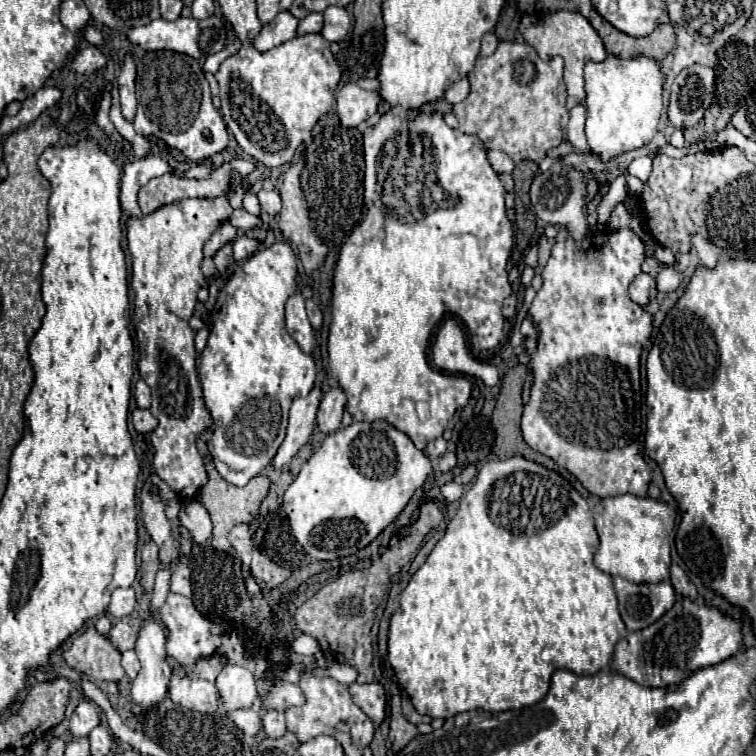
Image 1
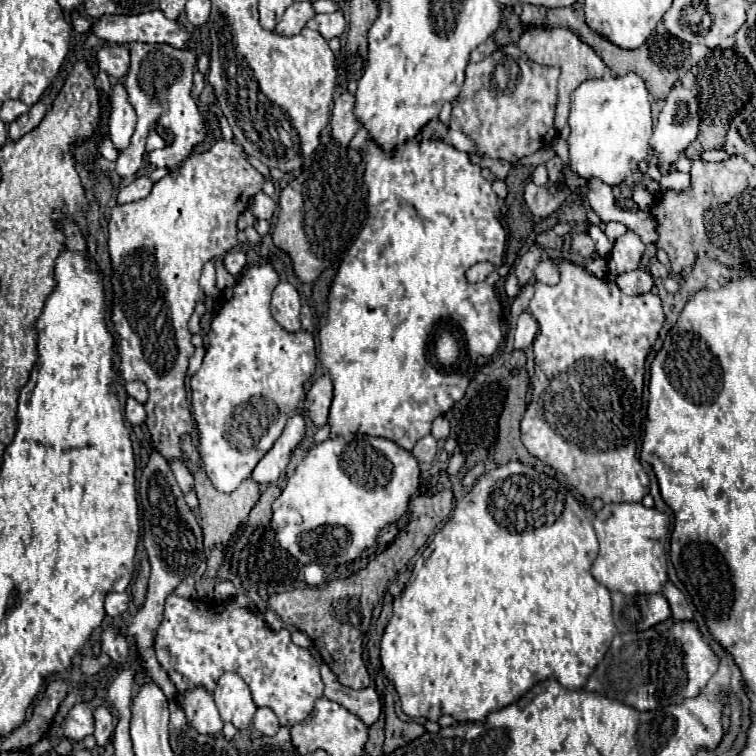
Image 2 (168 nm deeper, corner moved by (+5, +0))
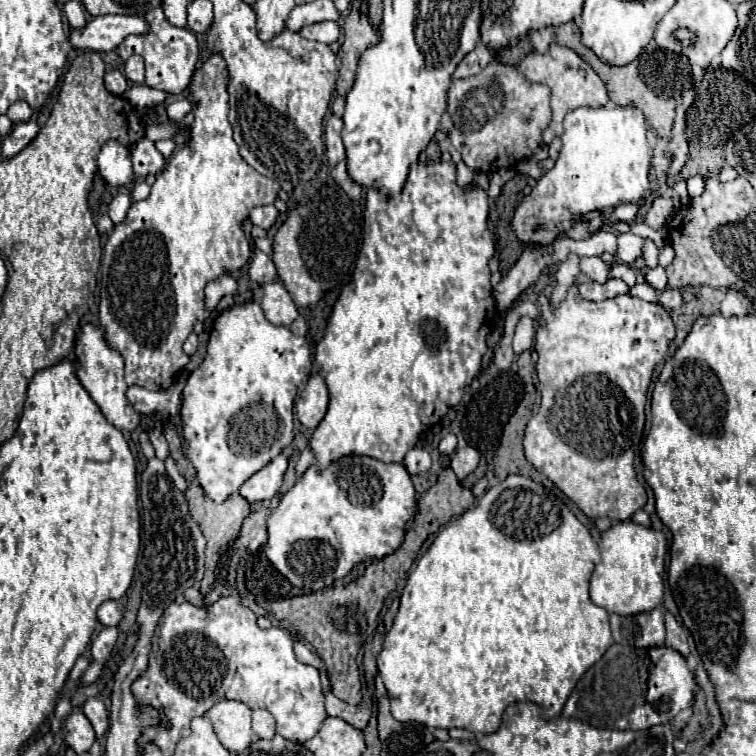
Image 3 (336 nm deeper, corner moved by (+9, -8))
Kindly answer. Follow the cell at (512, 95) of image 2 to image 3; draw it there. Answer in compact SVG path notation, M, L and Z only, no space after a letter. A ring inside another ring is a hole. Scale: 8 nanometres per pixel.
M493 61L479 75L451 81L443 115L443 119L449 119L445 125L447 137L473 171L493 173L513 167L517 161L529 159L543 143L541 133L551 121L549 97L547 85L531 83L515 67Z

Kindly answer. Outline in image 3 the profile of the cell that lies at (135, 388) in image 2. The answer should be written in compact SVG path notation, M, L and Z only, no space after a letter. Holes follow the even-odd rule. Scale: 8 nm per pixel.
M176 379L168 389L160 392L149 391L145 387L129 387L127 399L139 413L145 415L160 413L166 418L173 419L179 416L178 407L181 404L184 385L184 379Z

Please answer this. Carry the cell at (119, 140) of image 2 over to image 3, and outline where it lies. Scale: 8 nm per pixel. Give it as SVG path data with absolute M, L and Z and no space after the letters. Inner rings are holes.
M117 141L105 143L99 153L99 173L111 187L127 187L133 181L129 151Z

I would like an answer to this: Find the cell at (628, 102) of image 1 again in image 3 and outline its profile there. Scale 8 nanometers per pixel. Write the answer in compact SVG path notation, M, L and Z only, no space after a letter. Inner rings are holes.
M605 105L599 109L579 107L565 115L565 131L561 135L563 147L555 167L547 171L537 185L533 187L531 195L525 195L515 209L511 227L517 239L523 245L551 245L553 241L561 239L569 229L583 221L583 217L597 209L613 209L623 203L639 203L645 193L649 191L649 145L647 145L647 125L645 117L635 107L619 107L619 105Z

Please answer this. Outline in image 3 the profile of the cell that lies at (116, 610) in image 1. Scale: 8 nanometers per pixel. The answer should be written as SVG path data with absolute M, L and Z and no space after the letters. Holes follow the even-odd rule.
M105 601L105 603L101 603L101 607L99 607L99 611L97 611L97 619L105 625L105 627L115 627L115 625L119 625L119 621L121 621L121 617L123 617L123 609L121 609L121 605L117 603L117 601Z

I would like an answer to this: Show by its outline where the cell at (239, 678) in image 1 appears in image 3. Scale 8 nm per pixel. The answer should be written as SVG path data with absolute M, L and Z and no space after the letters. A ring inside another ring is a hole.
M219 701L207 711L207 717L213 723L217 739L221 739L221 745L227 751L239 755L253 743L251 709L241 701Z

